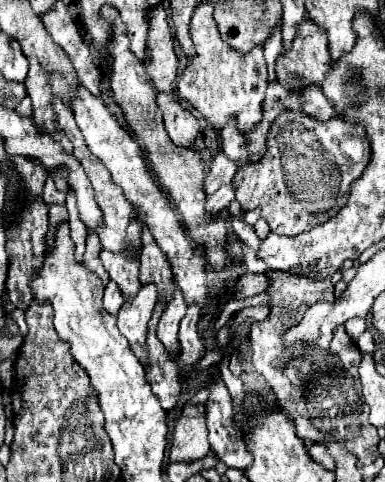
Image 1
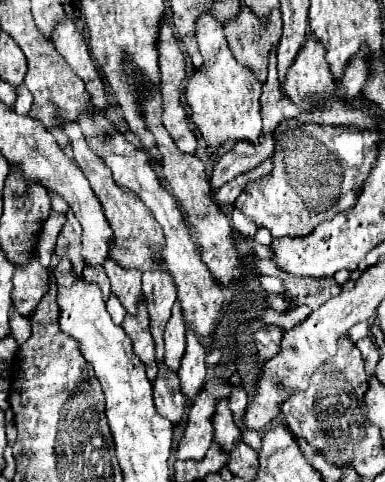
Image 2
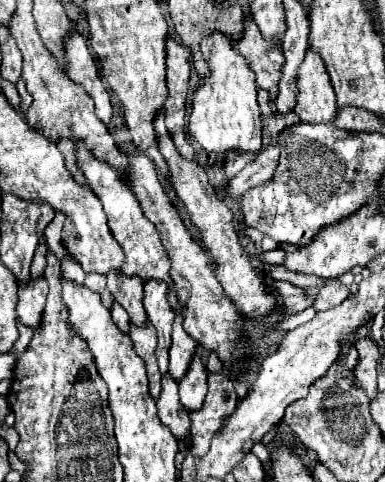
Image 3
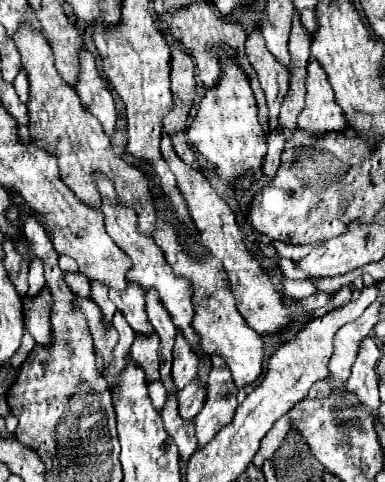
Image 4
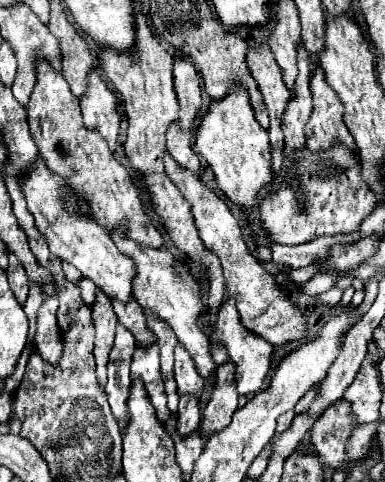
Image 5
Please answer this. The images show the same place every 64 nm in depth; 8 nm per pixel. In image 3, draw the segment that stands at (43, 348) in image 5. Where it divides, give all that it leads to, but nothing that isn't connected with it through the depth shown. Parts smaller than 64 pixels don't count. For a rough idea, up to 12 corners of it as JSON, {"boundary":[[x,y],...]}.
{"boundary":[[44,278],[18,284],[20,322],[42,324],[48,284]]}

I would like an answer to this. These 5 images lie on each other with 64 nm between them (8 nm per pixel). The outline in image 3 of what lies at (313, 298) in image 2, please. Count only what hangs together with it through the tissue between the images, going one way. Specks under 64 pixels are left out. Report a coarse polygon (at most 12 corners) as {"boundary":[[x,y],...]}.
{"boundary":[[340,280],[306,288],[316,310],[338,306],[352,292]]}

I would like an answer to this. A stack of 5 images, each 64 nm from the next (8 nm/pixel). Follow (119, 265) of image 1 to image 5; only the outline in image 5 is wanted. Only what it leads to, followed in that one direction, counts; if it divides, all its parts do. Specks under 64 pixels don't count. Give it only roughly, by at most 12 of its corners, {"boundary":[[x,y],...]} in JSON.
{"boundary":[[112,300],[118,322],[132,332],[136,346],[150,346],[152,330],[136,304]]}

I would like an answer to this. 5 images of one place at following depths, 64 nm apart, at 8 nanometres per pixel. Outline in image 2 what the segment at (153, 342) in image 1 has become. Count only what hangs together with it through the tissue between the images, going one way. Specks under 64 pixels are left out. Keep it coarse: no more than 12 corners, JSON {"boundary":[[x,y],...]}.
{"boundary":[[158,364],[154,404],[172,424],[184,422],[180,378]]}

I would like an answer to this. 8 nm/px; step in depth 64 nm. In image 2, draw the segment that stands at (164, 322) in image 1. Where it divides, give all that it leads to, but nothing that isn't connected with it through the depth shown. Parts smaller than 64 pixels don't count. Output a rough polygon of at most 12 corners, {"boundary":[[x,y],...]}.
{"boundary":[[180,304],[164,328],[166,364],[178,372],[186,330]]}

